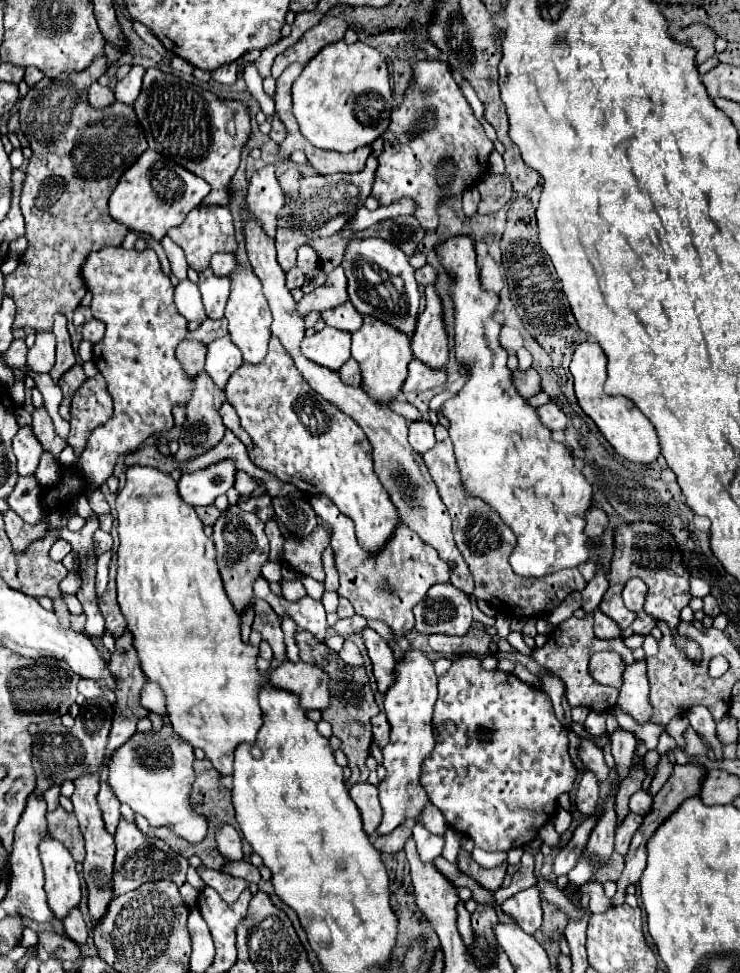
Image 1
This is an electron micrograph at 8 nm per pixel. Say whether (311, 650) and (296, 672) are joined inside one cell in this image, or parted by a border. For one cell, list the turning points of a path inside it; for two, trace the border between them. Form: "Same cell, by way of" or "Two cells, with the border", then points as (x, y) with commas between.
Two cells, with the border (300, 660), (309, 663), (313, 662), (330, 675), (330, 690), (334, 701), (331, 707), (321, 712)

